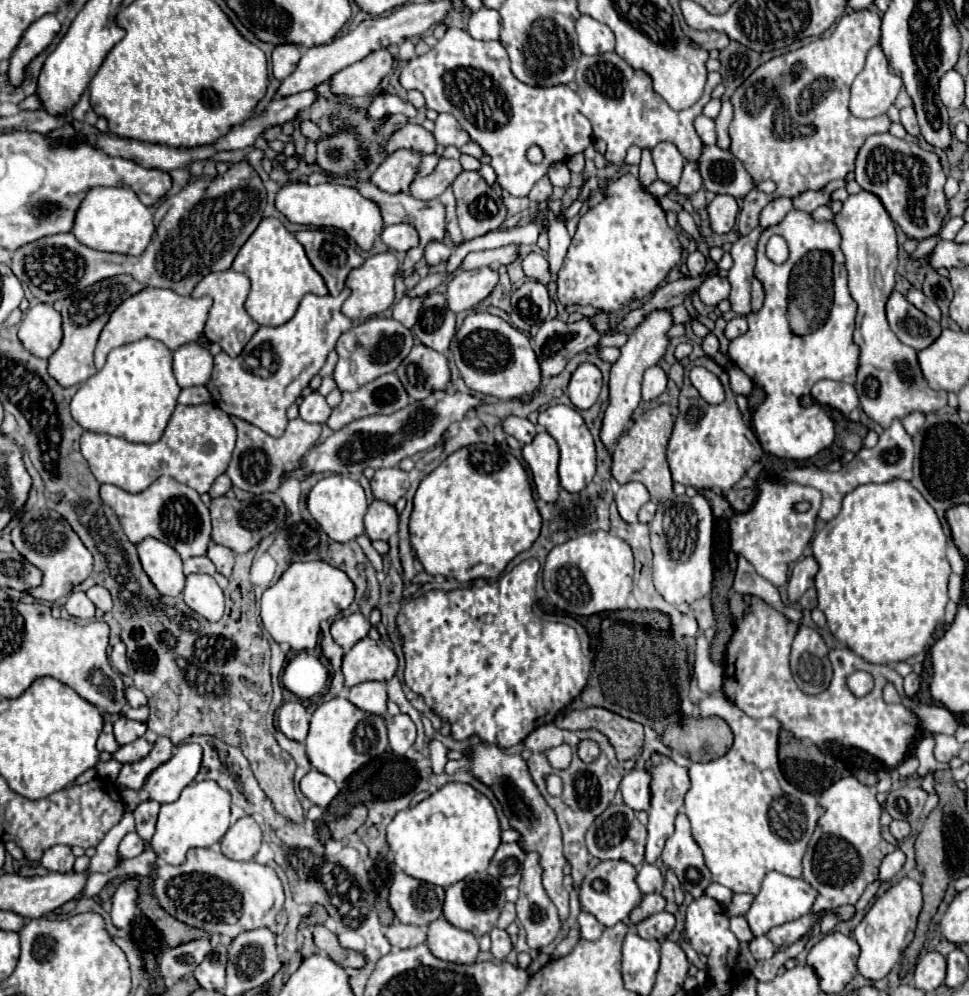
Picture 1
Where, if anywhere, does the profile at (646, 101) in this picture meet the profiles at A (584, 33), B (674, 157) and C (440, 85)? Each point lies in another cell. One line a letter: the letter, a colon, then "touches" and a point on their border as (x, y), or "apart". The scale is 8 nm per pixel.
A: touches (597, 54)
B: touches (675, 146)
C: touches (583, 114)

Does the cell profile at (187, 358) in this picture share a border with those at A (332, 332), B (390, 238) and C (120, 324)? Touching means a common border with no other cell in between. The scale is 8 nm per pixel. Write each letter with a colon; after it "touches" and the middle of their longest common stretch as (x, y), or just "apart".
A: touches (212, 371)
B: apart
C: touches (187, 343)

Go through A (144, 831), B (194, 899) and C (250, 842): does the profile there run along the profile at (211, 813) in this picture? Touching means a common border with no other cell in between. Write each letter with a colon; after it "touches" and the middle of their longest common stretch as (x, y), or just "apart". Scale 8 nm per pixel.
A: touches (155, 825)
B: touches (187, 855)
C: touches (223, 836)

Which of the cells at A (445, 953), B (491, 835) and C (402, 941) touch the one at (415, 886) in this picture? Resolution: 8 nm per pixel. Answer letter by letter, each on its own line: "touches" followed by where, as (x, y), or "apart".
A: touches (433, 920)
B: touches (420, 879)
C: touches (410, 924)

